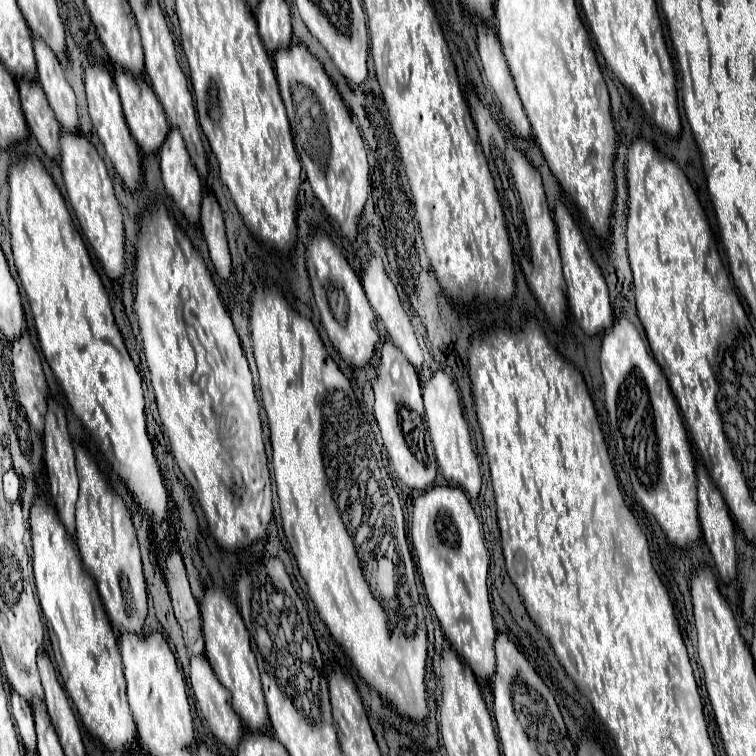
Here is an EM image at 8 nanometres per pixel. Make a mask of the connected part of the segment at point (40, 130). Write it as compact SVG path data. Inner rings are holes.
M18 81L22 111L26 123L36 137L38 145L50 159L58 159L60 155L60 125L52 115L52 107L48 107L48 99L36 81Z

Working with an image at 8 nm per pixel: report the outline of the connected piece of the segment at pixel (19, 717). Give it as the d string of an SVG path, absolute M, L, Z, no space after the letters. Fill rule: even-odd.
M12 691L10 707L12 707L10 711L14 717L14 725L18 729L18 735L24 743L26 753L34 753L36 751L36 733L34 733L34 717L32 717L30 703L24 701L16 691Z

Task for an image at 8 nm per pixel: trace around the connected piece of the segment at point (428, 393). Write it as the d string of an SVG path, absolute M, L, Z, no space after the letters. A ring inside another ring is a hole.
M436 371L432 375L432 379L422 387L422 397L424 397L426 423L428 423L430 439L434 443L436 461L438 461L442 475L446 477L446 481L460 487L470 499L478 499L480 485L482 485L482 473L480 473L478 459L472 451L468 425L466 425L466 419L462 415L462 401L460 401L458 387L444 371Z

